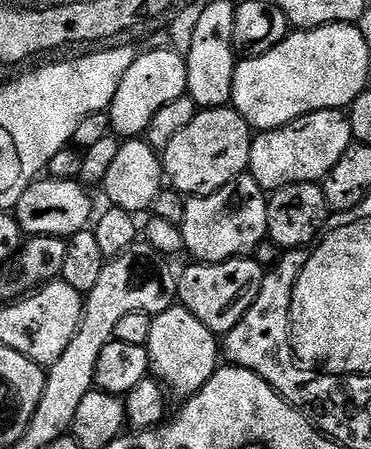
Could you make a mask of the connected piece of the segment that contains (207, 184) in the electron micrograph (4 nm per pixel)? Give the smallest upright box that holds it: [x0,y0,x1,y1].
[163,106,254,198]

